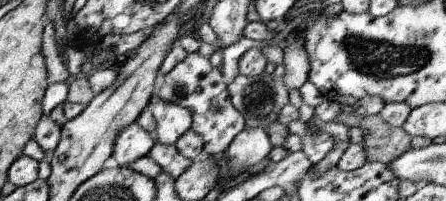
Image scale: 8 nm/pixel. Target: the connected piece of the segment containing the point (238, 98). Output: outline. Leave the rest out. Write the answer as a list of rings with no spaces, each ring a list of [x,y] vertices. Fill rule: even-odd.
[[[262,72],[259,76],[238,74],[227,85],[232,105],[244,116],[245,127],[266,128],[277,120],[278,112],[286,104],[289,91],[282,78]]]

